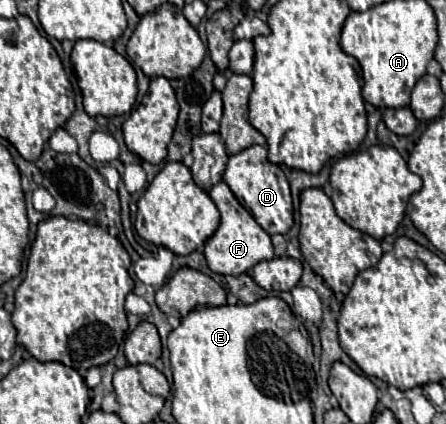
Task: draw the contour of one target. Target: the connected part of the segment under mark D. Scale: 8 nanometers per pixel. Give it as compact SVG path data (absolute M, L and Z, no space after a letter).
M249 146L239 154L229 156L223 180L229 184L235 198L253 214L257 224L269 234L285 234L293 226L293 204L289 182L279 166L269 162L265 146Z

